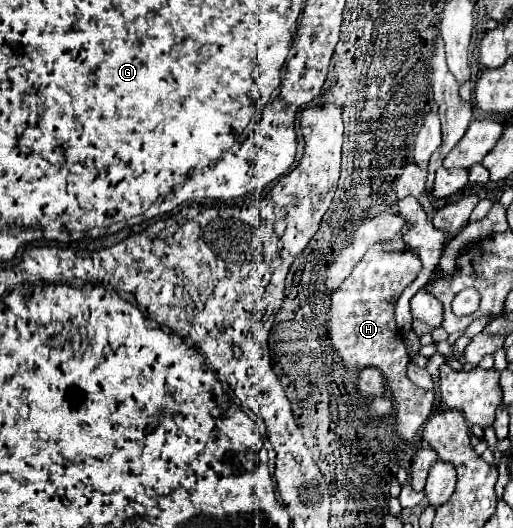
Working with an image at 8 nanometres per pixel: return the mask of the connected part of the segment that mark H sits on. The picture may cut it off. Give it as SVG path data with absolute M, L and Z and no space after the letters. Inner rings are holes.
M372 246L372 250L368 250L364 258L354 266L352 274L331 294L328 308L332 324L332 346L340 350L340 358L344 362L342 368L346 366L350 374L356 374L364 366L374 366L384 374L388 392L396 408L396 416L388 420L388 426L394 426L398 438L406 442L416 436L422 420L430 416L434 392L418 388L406 376L410 358L406 356L402 336L398 336L392 300L396 294L402 294L402 290L418 276L420 266L422 262L410 250L406 250L404 254L384 254L378 246ZM388 270L396 270L396 276L388 276Z

